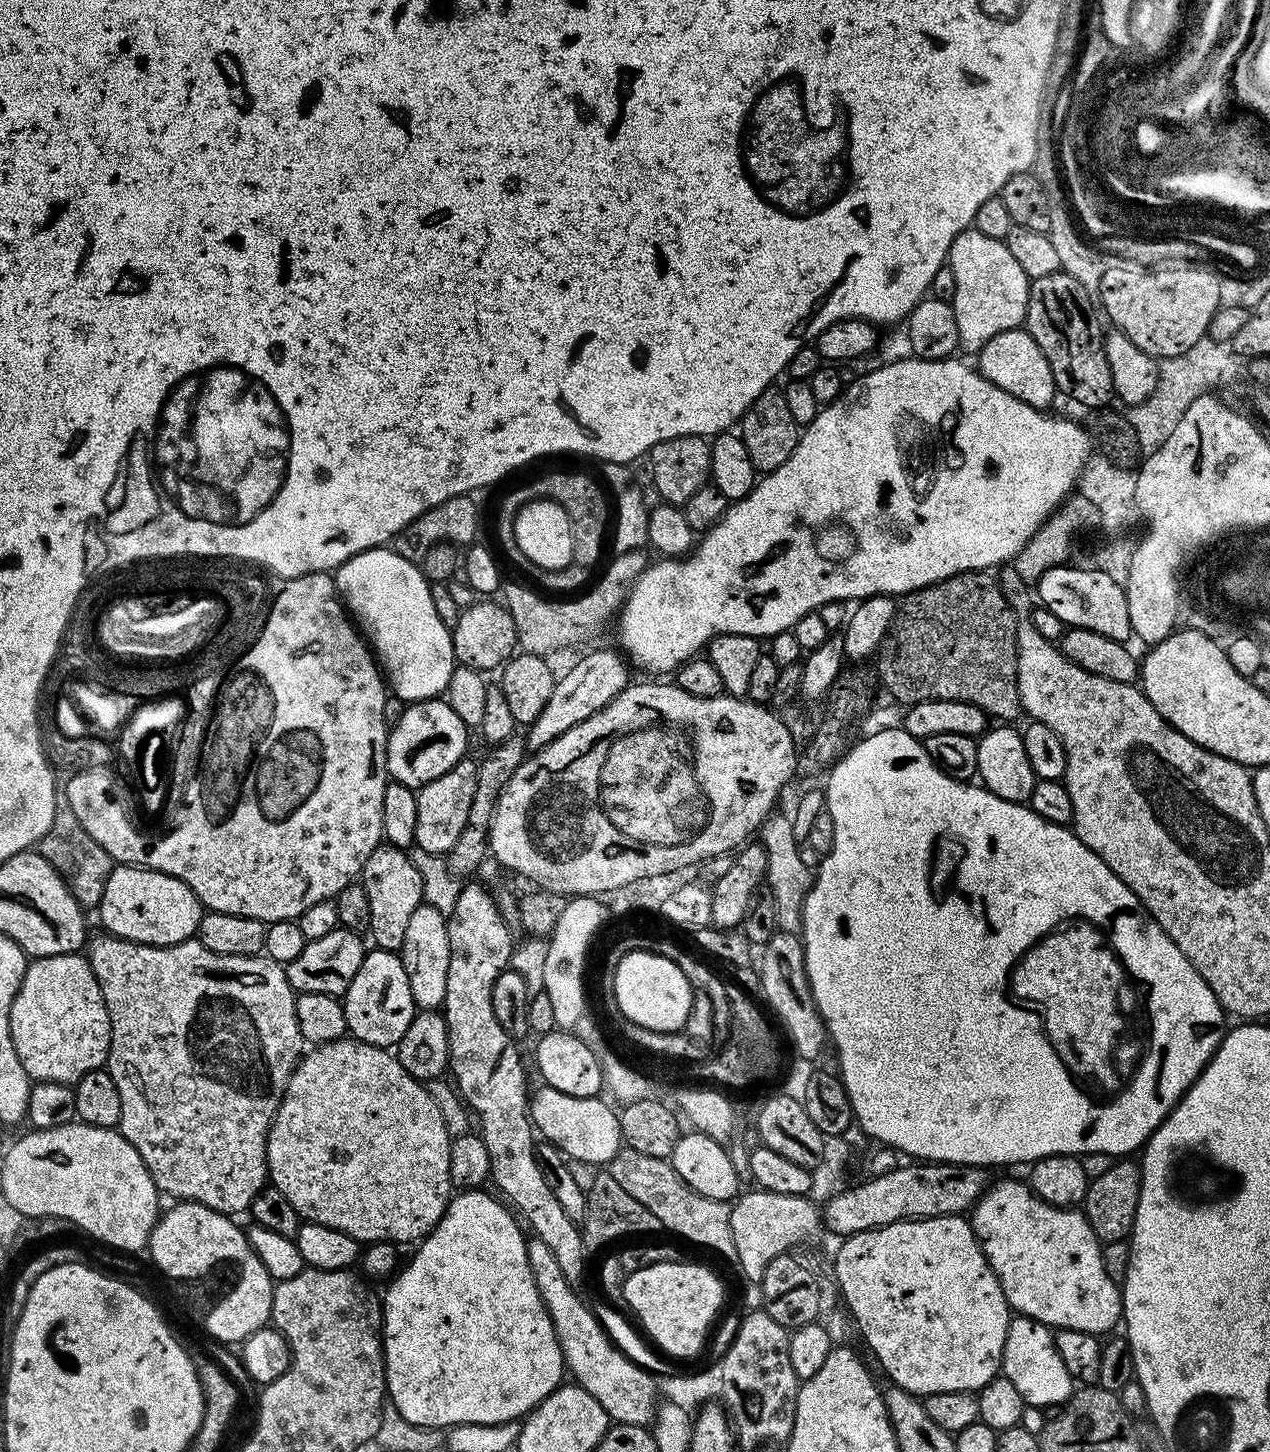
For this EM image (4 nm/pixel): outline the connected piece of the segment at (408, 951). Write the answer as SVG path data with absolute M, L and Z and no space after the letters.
M422 903L410 917L406 939L402 941L399 953L406 978L410 978L410 994L417 1009L436 1010L446 998L446 974L450 971L450 934L448 921L434 906Z

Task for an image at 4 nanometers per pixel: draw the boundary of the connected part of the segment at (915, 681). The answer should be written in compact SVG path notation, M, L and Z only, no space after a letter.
M991 571L960 572L945 580L939 580L925 588L919 588L916 592L909 592L896 605L896 613L890 622L888 633L881 642L878 653L875 655L876 672L884 683L887 694L895 703L901 706L911 706L927 700L953 700L954 702L970 702L970 706L978 706L990 718L1000 722L1012 722L1016 715L1021 715L1020 695L1018 694L1018 682L1016 681L1016 624L1017 618L1014 610L1007 604L1007 599L997 583L997 577Z

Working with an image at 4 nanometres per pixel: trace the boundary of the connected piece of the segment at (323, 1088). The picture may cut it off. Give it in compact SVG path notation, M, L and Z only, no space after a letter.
M345 1038L329 1044L315 1045L301 1055L299 1064L288 1079L284 1097L280 1099L276 1117L272 1120L268 1131L268 1141L266 1142L268 1178L271 1187L282 1190L282 1194L289 1200L290 1206L294 1206L294 1210L298 1210L301 1221L330 1226L330 1230L342 1230L342 1234L350 1234L350 1238L361 1242L395 1242L397 1245L408 1244L411 1240L419 1242L436 1229L437 1222L444 1217L444 1212L448 1208L448 1201L454 1195L450 1178L452 1142L453 1137L448 1135L446 1122L442 1122L442 1113L439 1112L434 1098L430 1098L427 1087L421 1081L413 1078L398 1063L395 1055L389 1049L379 1048L355 1038Z

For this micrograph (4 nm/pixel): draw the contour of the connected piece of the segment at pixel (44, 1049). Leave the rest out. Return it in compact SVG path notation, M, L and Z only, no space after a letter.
M84 954L71 956L42 956L33 959L22 978L22 986L10 1006L10 1038L18 1050L18 1062L26 1066L26 1074L33 1081L45 1080L75 1085L87 1074L104 1068L110 1050L110 1014L102 998L102 990L94 978L94 970Z

